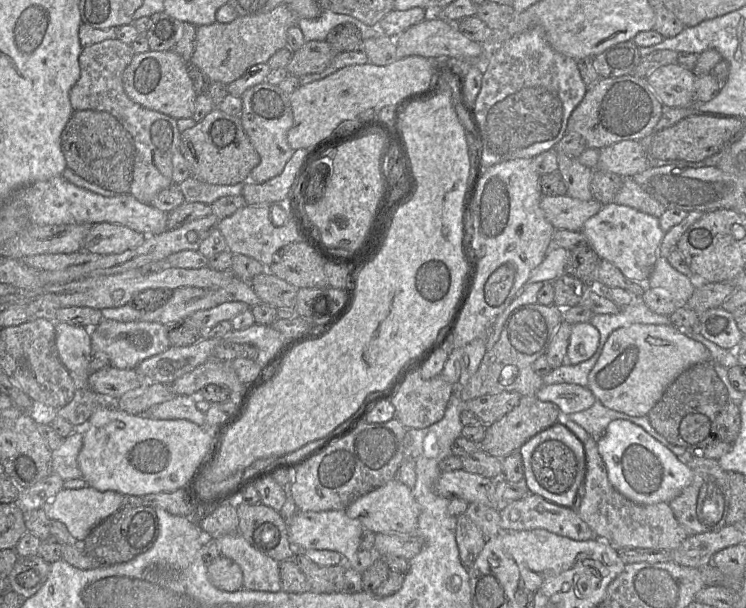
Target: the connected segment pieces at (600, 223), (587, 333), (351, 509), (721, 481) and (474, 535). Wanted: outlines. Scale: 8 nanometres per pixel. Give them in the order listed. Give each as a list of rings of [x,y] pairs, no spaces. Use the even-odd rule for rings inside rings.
[[[613,202],[603,205],[596,215],[584,223],[581,231],[600,259],[612,263],[625,277],[641,283],[646,283],[656,264],[665,233],[657,217]]]
[[[589,322],[572,325],[566,362],[572,365],[588,360],[597,350],[599,331]]]
[[[394,478],[381,487],[354,500],[345,510],[349,518],[357,519],[362,526],[377,533],[410,534],[415,532],[421,508],[412,489]]]
[[[689,453],[684,460],[693,473],[693,480],[679,496],[669,502],[675,518],[689,535],[721,529],[727,525],[725,519],[730,499],[730,488],[725,471],[715,459],[702,458]]]
[[[465,513],[457,516],[455,535],[460,560],[468,573],[468,568],[482,551],[487,539]]]

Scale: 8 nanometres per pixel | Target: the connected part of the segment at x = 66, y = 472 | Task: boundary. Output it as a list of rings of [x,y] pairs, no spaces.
[[[76,429],[52,451],[52,472],[63,480],[63,488],[80,489],[87,486],[78,465],[78,454],[83,445],[83,429]]]

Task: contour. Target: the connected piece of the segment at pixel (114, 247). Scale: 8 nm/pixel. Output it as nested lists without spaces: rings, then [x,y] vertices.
[[[113,223],[93,224],[84,238],[82,250],[99,255],[120,254],[140,246],[146,236]]]

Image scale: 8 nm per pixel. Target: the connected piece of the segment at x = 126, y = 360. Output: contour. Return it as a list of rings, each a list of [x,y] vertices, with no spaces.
[[[103,319],[90,329],[92,353],[103,352],[109,358],[111,367],[135,369],[139,363],[170,348],[166,326],[156,322],[119,322]]]

